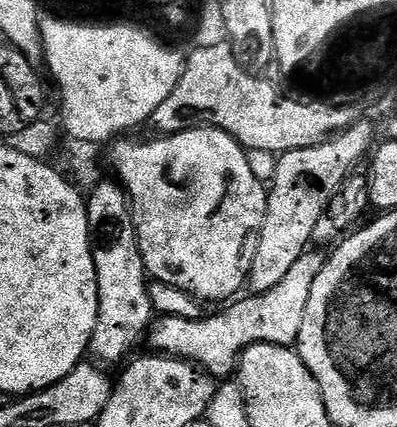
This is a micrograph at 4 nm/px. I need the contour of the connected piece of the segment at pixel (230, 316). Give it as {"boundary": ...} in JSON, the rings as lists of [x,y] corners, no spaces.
{"boundary":[[[313,251],[303,253],[299,262],[295,262],[295,266],[291,266],[289,273],[280,280],[279,286],[274,286],[269,292],[246,295],[246,300],[234,299],[225,306],[230,308],[223,309],[218,316],[207,314],[200,320],[170,316],[154,319],[147,333],[147,344],[153,347],[150,349],[154,353],[187,360],[214,378],[232,377],[238,371],[242,352],[252,344],[293,348],[299,338],[299,330],[303,330],[303,314],[307,314],[311,286],[315,286],[315,278],[319,278],[326,261],[324,255]]]}

